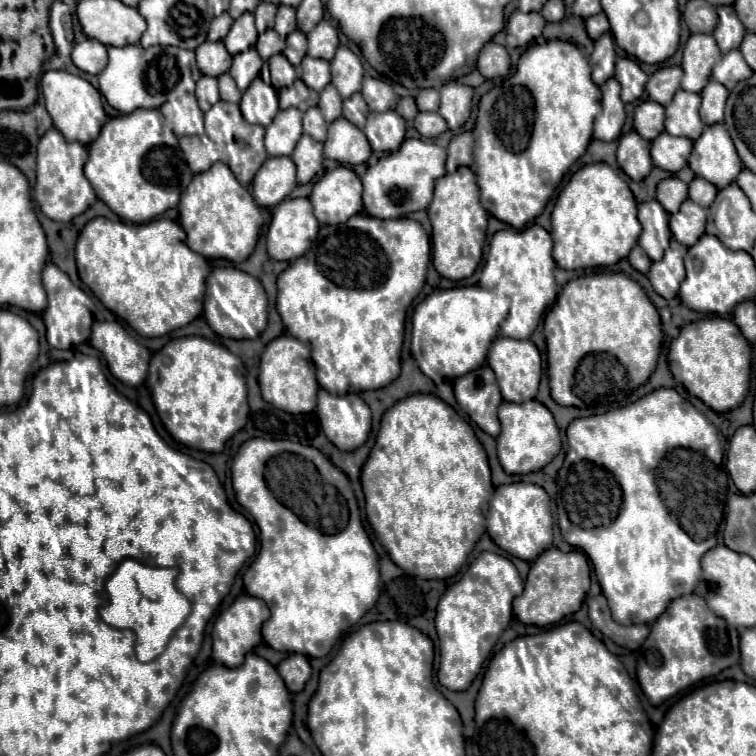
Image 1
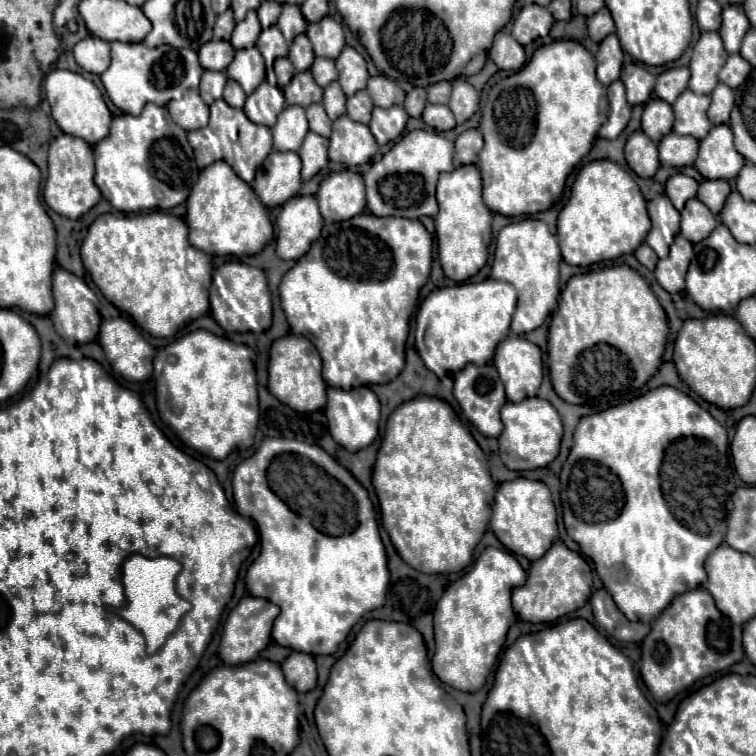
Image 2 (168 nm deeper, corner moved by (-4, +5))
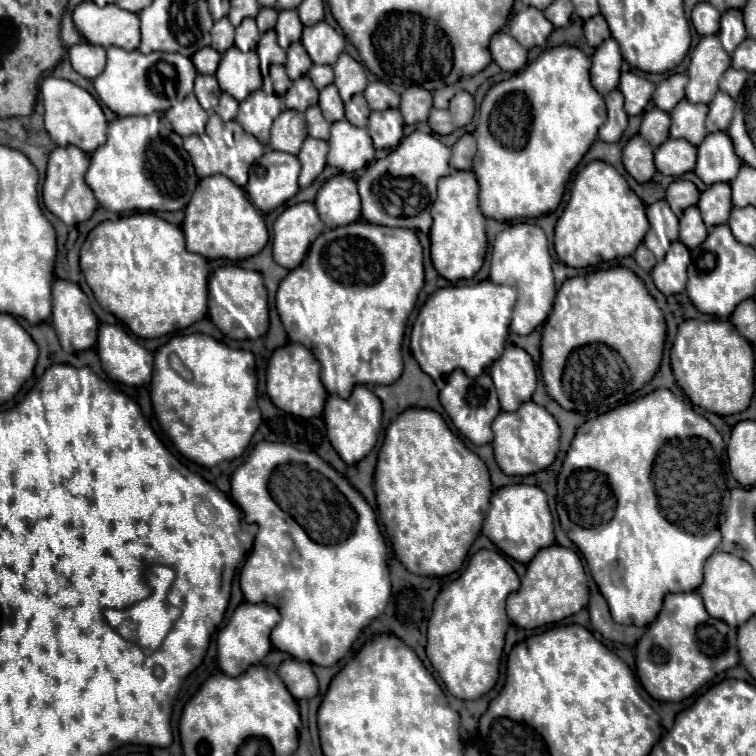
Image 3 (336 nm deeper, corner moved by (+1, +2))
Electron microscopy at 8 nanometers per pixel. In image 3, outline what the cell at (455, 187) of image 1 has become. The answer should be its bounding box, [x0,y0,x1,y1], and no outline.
[429,170,487,282]

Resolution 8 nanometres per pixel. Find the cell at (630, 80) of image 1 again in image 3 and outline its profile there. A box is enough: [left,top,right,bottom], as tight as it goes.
[619,72,655,116]

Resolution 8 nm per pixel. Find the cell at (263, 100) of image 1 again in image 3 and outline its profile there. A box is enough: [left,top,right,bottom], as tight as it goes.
[236,90,281,144]

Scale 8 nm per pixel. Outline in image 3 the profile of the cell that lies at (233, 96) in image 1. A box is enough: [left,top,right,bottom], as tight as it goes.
[215,94,239,120]

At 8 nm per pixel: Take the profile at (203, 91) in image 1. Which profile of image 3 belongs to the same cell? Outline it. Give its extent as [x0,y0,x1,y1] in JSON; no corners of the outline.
[195,74,221,112]

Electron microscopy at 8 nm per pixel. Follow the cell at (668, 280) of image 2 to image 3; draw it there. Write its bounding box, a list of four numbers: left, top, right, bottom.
[651,242,691,296]

